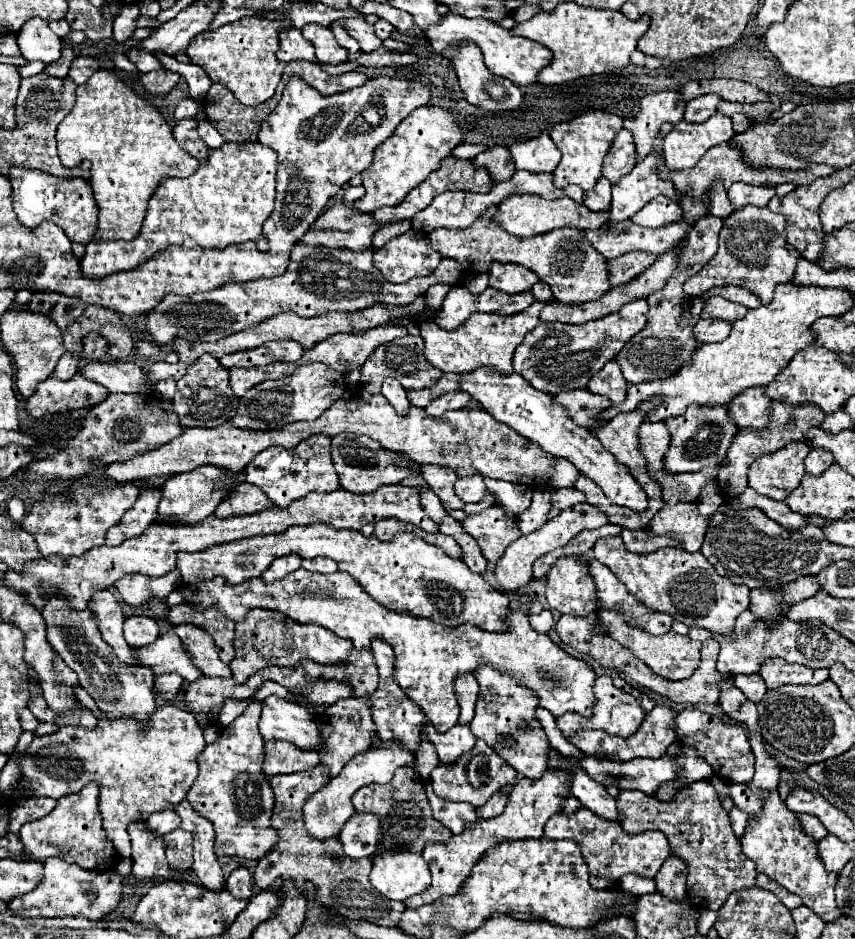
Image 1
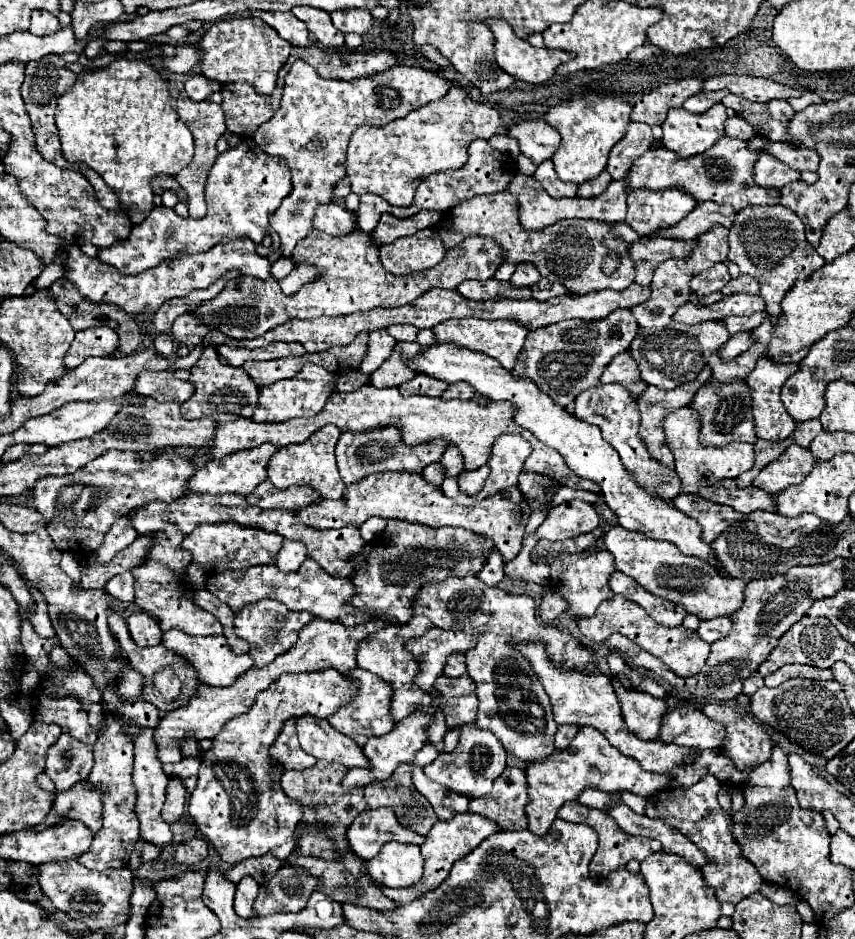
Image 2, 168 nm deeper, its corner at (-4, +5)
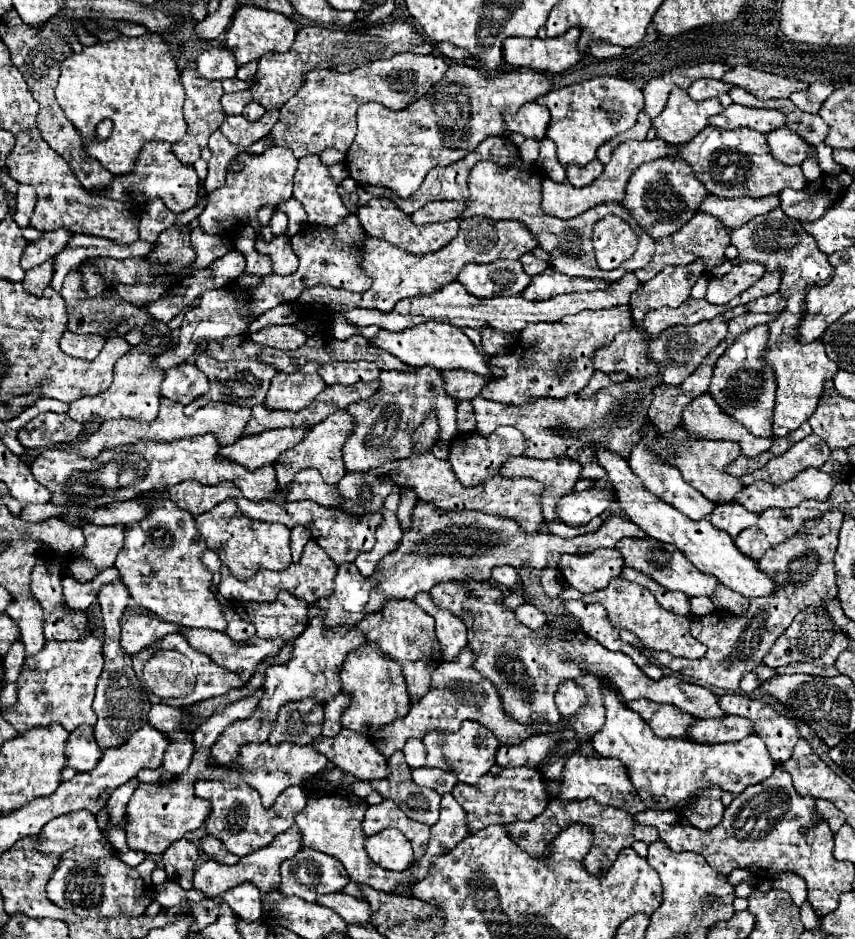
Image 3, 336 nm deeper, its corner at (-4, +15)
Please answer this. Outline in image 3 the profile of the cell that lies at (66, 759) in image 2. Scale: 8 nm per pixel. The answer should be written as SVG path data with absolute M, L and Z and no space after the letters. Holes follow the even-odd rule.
M79 726L71 732L69 740L65 742L65 756L67 766L75 768L77 772L87 772L97 766L99 762L99 748L95 748L93 728Z

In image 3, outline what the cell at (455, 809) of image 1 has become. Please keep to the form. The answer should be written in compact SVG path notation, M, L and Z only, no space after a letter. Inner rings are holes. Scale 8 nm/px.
M413 768L411 770L411 776L413 776L413 782L419 784L419 786L427 786L431 790L435 790L437 794L447 794L451 792L455 786L457 786L457 780L451 772L443 772L441 768Z

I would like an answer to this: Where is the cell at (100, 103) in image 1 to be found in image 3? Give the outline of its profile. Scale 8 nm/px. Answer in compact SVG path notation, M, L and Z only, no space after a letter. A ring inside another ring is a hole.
M143 34L139 38L121 36L113 42L99 42L95 46L83 48L81 54L71 54L61 64L55 96L61 110L65 112L65 118L81 134L85 154L99 160L101 166L113 174L129 174L135 168L135 162L147 142L175 144L187 134L187 124L181 110L185 92L179 80L179 70L167 44L157 34ZM105 118L113 118L113 134L107 140L99 140L95 136L95 128Z

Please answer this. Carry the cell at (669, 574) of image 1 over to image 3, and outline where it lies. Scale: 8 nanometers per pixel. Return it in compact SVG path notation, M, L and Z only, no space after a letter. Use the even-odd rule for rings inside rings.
M647 536L647 538L623 538L615 544L615 548L623 554L625 566L651 576L655 582L659 582L667 590L681 590L691 598L691 596L711 596L715 588L719 586L719 580L715 580L715 576L695 568L687 560L687 556L683 556L683 552L679 552L673 544L665 544Z

